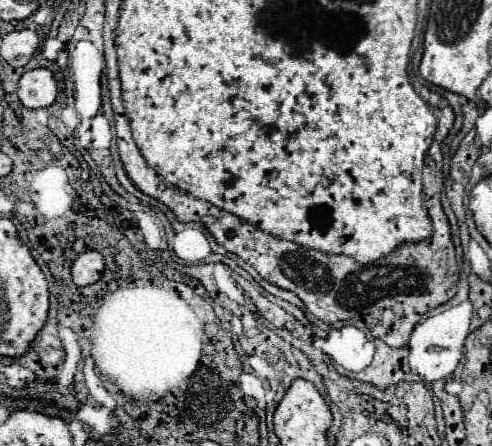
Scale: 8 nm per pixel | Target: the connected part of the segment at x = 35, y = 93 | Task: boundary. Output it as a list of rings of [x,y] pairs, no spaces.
[[[35,68],[21,76],[17,96],[27,108],[51,106],[57,96],[57,82],[47,68]]]

